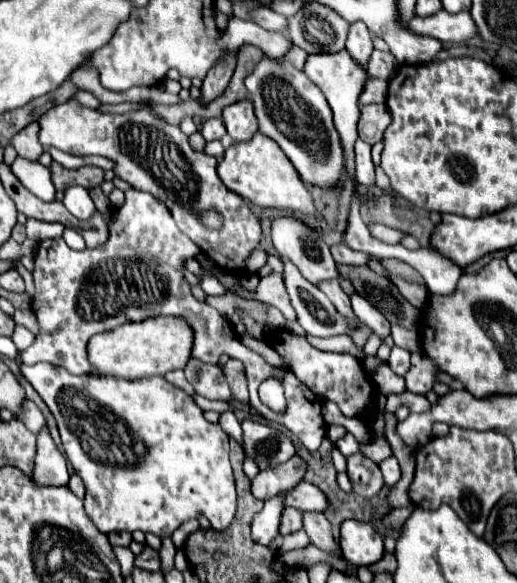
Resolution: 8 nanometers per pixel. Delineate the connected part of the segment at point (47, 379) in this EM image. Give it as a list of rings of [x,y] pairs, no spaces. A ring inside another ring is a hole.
[[[50,363],[20,365],[20,371],[22,371],[22,375],[28,379],[28,383],[38,391],[38,395],[44,399],[44,403],[50,407],[52,415],[54,415],[56,421],[58,421],[58,429],[60,429],[60,437],[62,437],[64,453],[66,453],[66,457],[70,459],[74,471],[82,477],[82,481],[84,481],[84,485],[86,485],[86,497],[84,497],[86,515],[88,515],[90,521],[98,527],[98,531],[102,531],[102,533],[130,531],[130,533],[132,533],[132,531],[138,529],[138,531],[144,531],[144,533],[154,533],[154,535],[158,535],[158,537],[170,537],[182,523],[186,523],[186,521],[190,521],[190,519],[196,519],[198,515],[204,515],[204,517],[212,523],[212,529],[216,529],[216,531],[224,531],[224,529],[232,523],[234,513],[236,513],[236,489],[234,489],[234,477],[232,477],[232,467],[230,467],[230,459],[228,459],[228,453],[230,453],[230,437],[228,437],[228,433],[226,433],[218,423],[210,423],[210,421],[206,421],[206,419],[204,419],[204,411],[202,411],[202,409],[194,403],[194,399],[192,399],[190,395],[186,395],[182,389],[174,387],[174,385],[168,383],[164,377],[150,377],[150,379],[138,379],[138,381],[128,381],[128,379],[106,379],[106,377],[104,377],[104,379],[98,379],[98,377],[94,377],[94,375],[80,375],[80,377],[76,377],[76,375],[70,375],[68,371],[62,371],[62,367],[54,367],[54,365],[50,365]],[[74,395],[86,395],[86,399],[94,399],[94,401],[102,403],[102,407],[106,407],[108,411],[112,411],[112,413],[116,413],[118,417],[122,417],[122,419],[126,421],[128,429],[130,429],[132,439],[134,439],[134,441],[142,441],[142,443],[146,445],[148,453],[146,453],[140,461],[137,461],[135,466],[114,466],[92,461],[92,459],[84,453],[82,445],[78,443],[78,435],[74,435],[74,433],[70,431],[70,427],[68,427],[66,407],[70,407],[70,399],[74,399]]]

